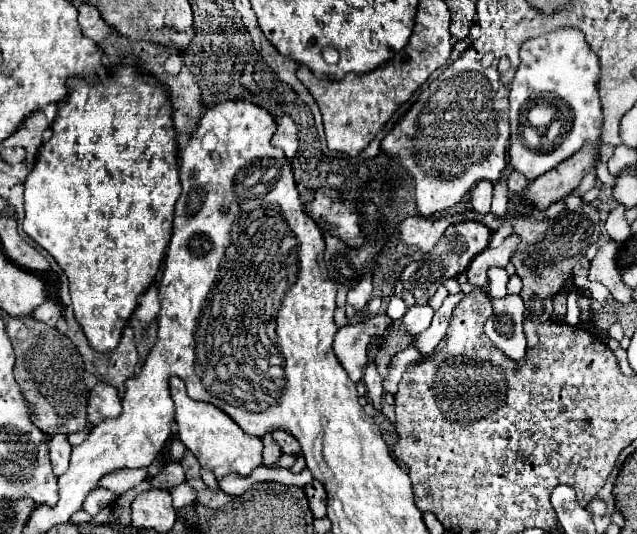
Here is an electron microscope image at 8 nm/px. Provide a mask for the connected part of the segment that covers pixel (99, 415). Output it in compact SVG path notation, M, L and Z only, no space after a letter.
M98 382L90 390L90 400L86 406L86 414L92 426L98 426L100 422L108 418L116 418L122 412L122 400L118 398L118 392L114 386Z

